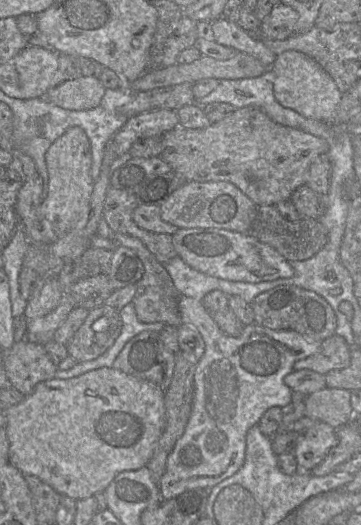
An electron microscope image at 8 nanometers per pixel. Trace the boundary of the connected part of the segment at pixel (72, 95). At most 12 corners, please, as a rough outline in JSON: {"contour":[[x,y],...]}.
{"contour":[[79,75],[44,98],[64,109],[88,110],[105,91],[98,78]]}

